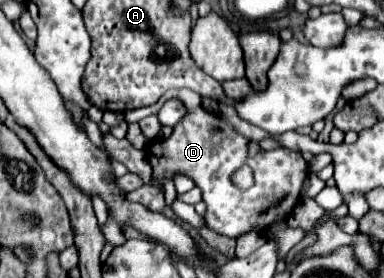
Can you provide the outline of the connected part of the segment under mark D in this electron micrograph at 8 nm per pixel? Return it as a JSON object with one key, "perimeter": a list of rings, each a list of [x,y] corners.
{"perimeter":[[[189,88],[169,90],[153,106],[125,112],[125,120],[137,122],[149,114],[157,114],[169,98],[177,98],[179,102],[183,102],[187,114],[181,122],[177,122],[177,126],[173,126],[173,134],[165,142],[157,142],[151,146],[149,164],[152,166],[153,178],[162,189],[144,184],[139,190],[129,192],[125,198],[129,202],[143,204],[147,210],[161,212],[166,206],[164,182],[173,179],[176,174],[185,174],[203,190],[203,202],[207,204],[205,222],[217,234],[223,234],[229,238],[239,238],[251,230],[265,230],[265,228],[271,228],[271,226],[283,222],[293,212],[295,204],[299,202],[303,180],[309,174],[309,164],[303,160],[303,156],[295,150],[287,150],[284,147],[259,151],[254,156],[254,167],[252,167],[255,184],[249,190],[241,192],[231,184],[231,174],[237,168],[241,168],[243,164],[251,162],[251,158],[247,154],[249,140],[245,136],[241,136],[219,114],[207,112],[201,106],[201,96],[197,92],[193,92]]]}

